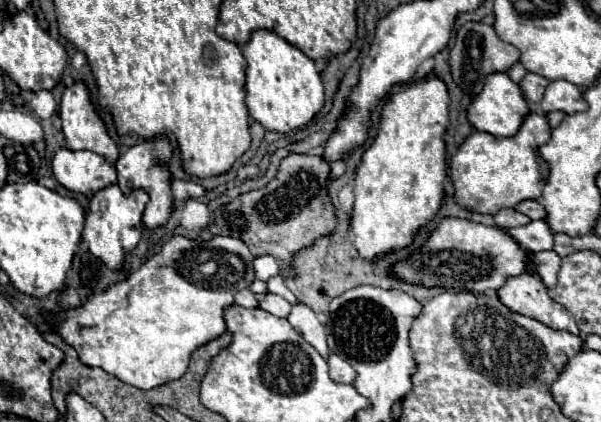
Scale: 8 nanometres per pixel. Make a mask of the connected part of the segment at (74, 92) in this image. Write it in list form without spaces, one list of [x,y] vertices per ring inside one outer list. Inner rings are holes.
[[[75,81],[71,87],[63,91],[63,97],[59,103],[59,117],[63,121],[63,133],[65,133],[69,149],[89,149],[89,151],[105,155],[109,161],[117,161],[119,145],[109,135],[103,117],[97,113],[95,105],[89,99],[89,87],[83,81]]]

